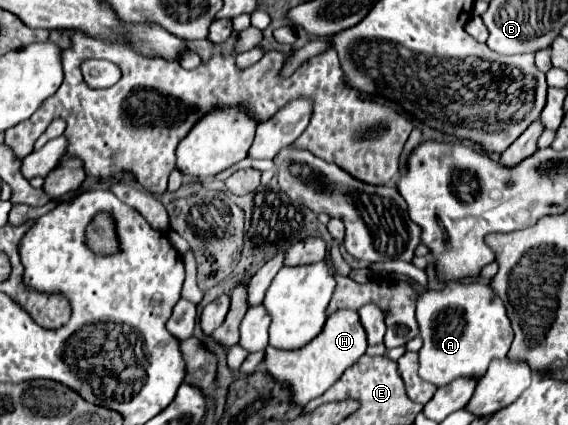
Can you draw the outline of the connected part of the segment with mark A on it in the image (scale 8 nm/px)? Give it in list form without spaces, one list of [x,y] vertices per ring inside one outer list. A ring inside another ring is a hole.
[[[451,284],[443,290],[427,290],[417,300],[417,322],[419,322],[419,338],[423,340],[423,348],[419,350],[419,376],[435,386],[447,386],[457,378],[479,378],[487,372],[487,366],[495,358],[505,358],[513,340],[511,322],[507,318],[503,302],[493,294],[489,286],[483,284]]]

